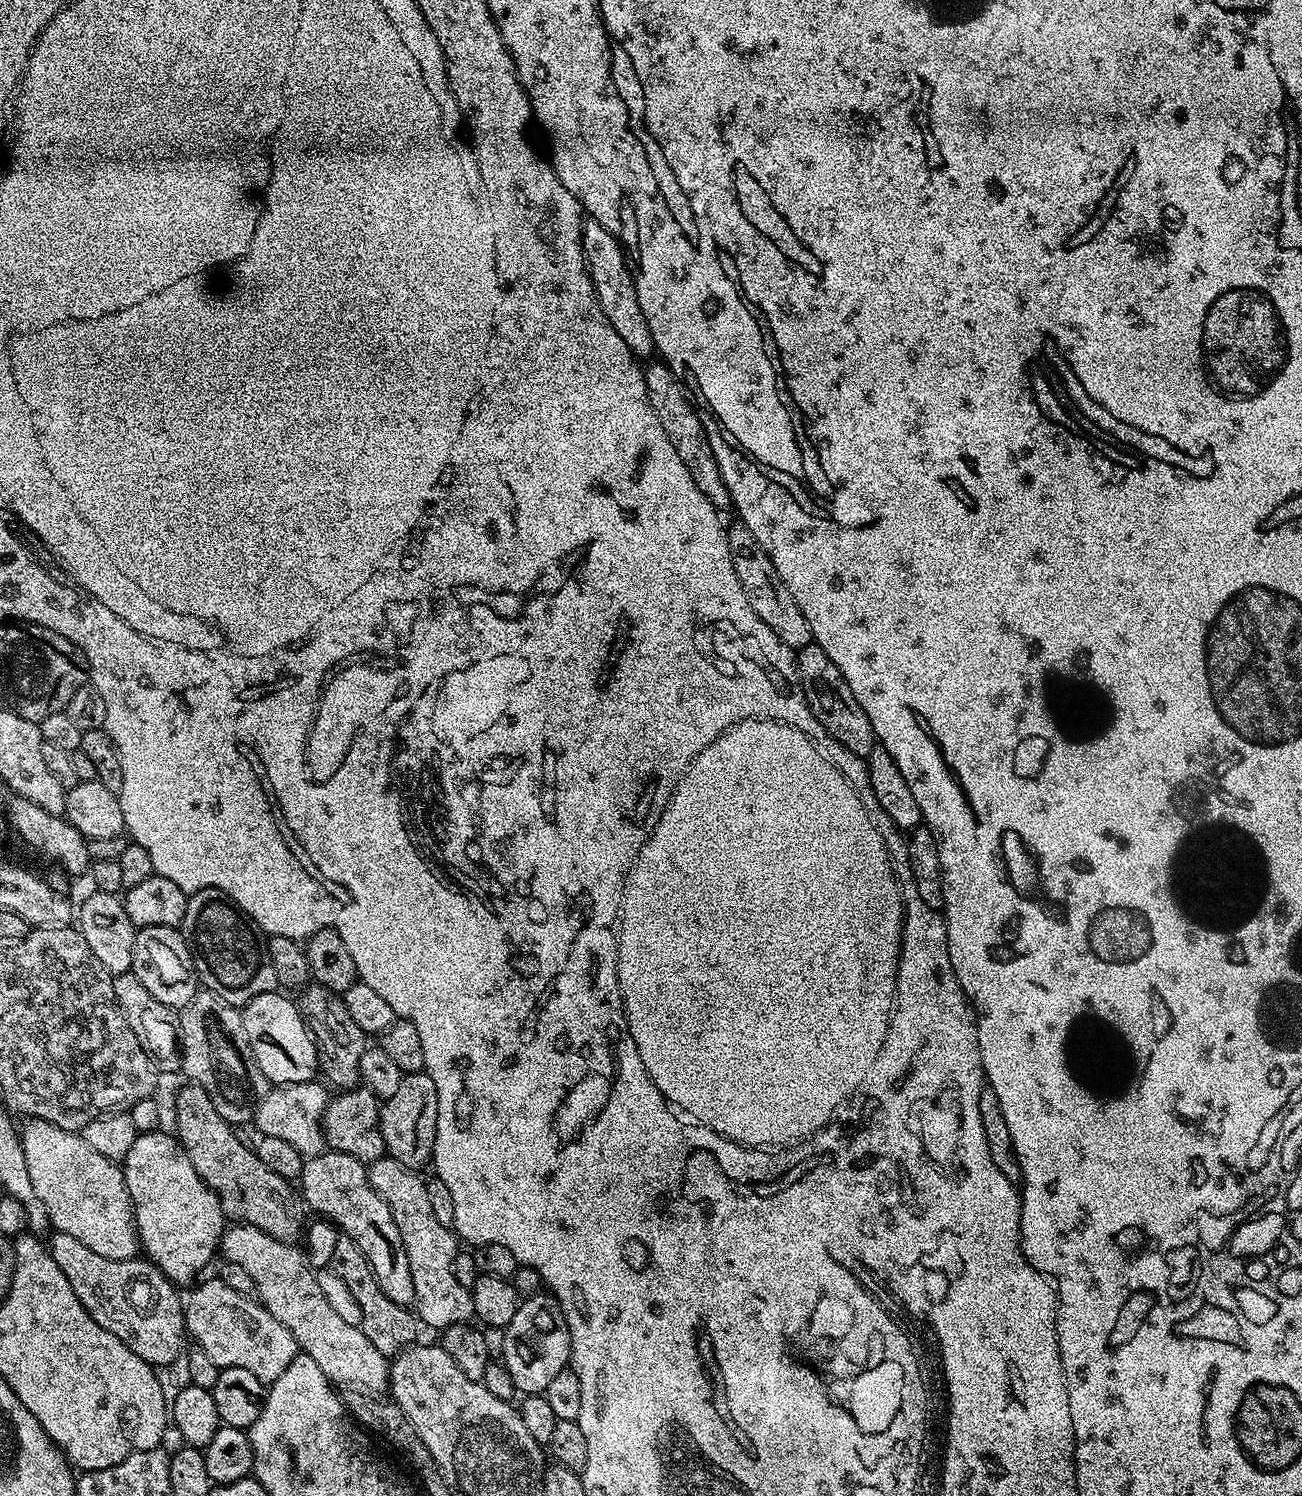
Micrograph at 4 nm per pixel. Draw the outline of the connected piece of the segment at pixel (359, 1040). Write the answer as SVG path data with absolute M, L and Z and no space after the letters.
M312 982L299 993L298 1007L300 1017L304 1019L304 1025L311 1032L312 1039L316 1041L319 1075L333 1089L336 1087L336 1090L351 1090L357 1087L361 1083L360 1059L366 1047L366 1034L355 1024L354 1018L350 1018L344 1005L343 995L331 992L326 986Z

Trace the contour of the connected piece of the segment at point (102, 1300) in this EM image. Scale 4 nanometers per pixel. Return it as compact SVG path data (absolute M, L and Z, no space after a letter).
M53 1231L51 1236L50 1247L54 1262L58 1262L62 1274L66 1274L70 1286L74 1286L74 1294L78 1294L78 1302L82 1302L82 1306L90 1314L90 1318L98 1322L98 1326L110 1330L114 1338L130 1346L130 1350L134 1350L134 1354L138 1354L138 1358L142 1358L147 1364L170 1366L174 1361L181 1359L182 1349L185 1347L184 1340L186 1341L184 1305L182 1296L176 1293L179 1292L177 1285L168 1280L166 1274L162 1274L162 1270L158 1270L147 1258L131 1260L102 1258L102 1254L94 1254L90 1246L82 1246L82 1242L78 1242L78 1238L73 1238L71 1234Z

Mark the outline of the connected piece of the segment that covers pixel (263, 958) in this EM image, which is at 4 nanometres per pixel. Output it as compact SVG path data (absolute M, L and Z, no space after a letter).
M207 888L189 895L182 935L192 955L199 983L227 1004L243 1006L258 994L277 991L265 937L222 890Z

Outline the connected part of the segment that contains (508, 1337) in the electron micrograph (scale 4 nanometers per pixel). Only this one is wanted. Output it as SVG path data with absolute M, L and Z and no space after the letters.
M537 1294L521 1299L514 1318L504 1329L504 1355L502 1363L510 1370L514 1386L520 1394L542 1394L550 1381L569 1367L572 1343L566 1326L564 1311L552 1294Z

